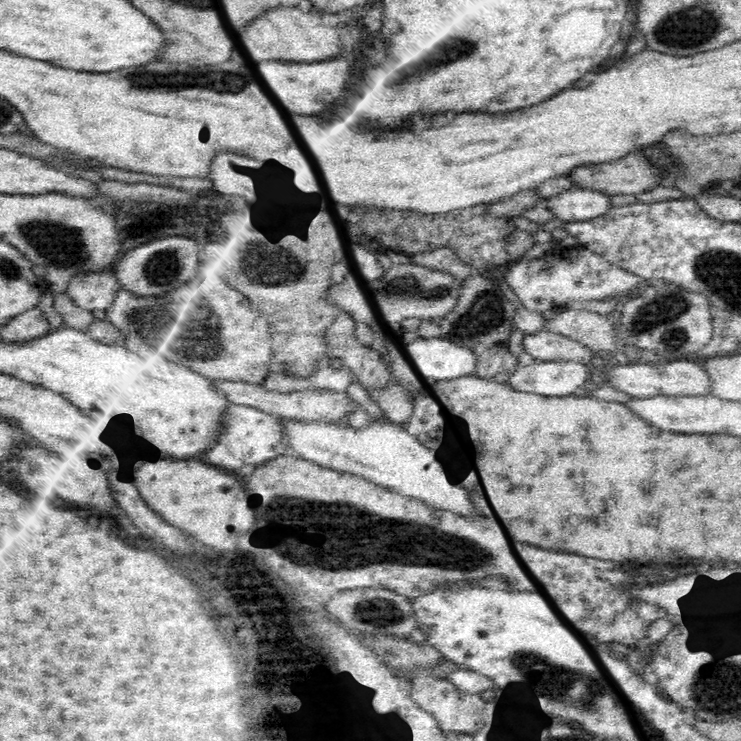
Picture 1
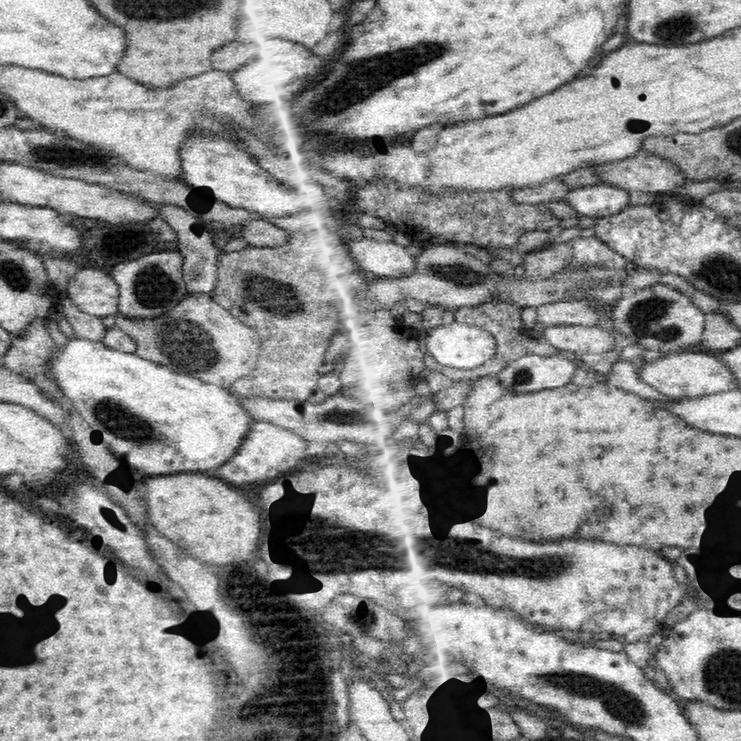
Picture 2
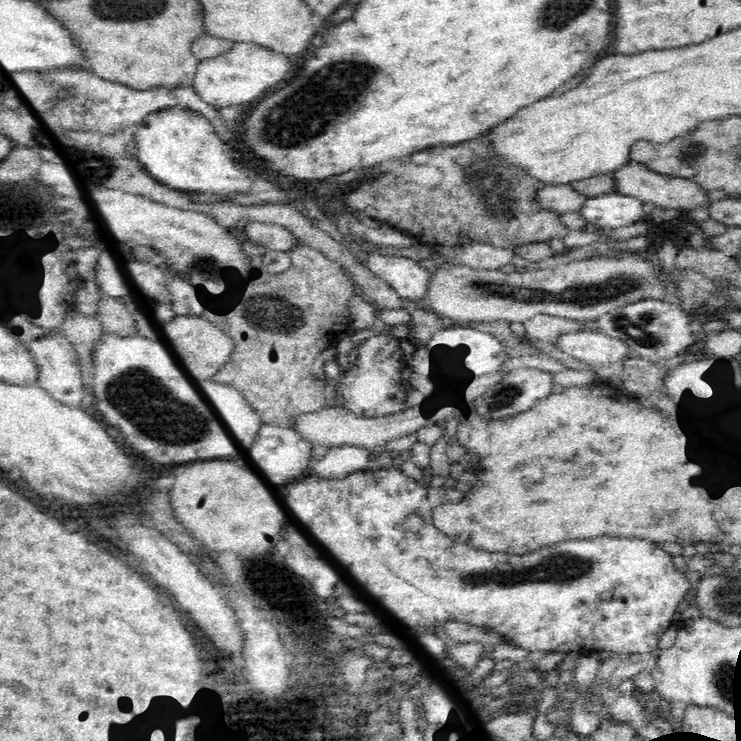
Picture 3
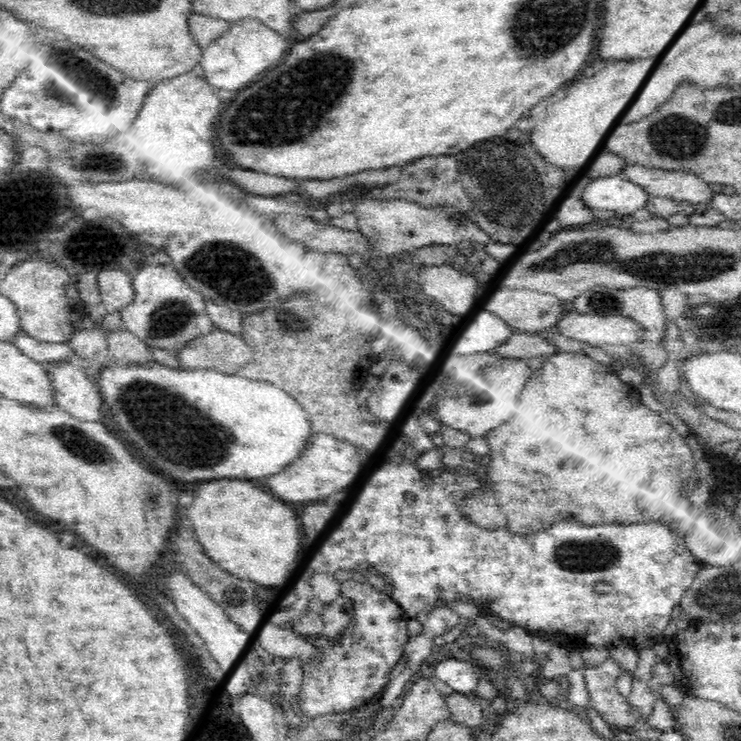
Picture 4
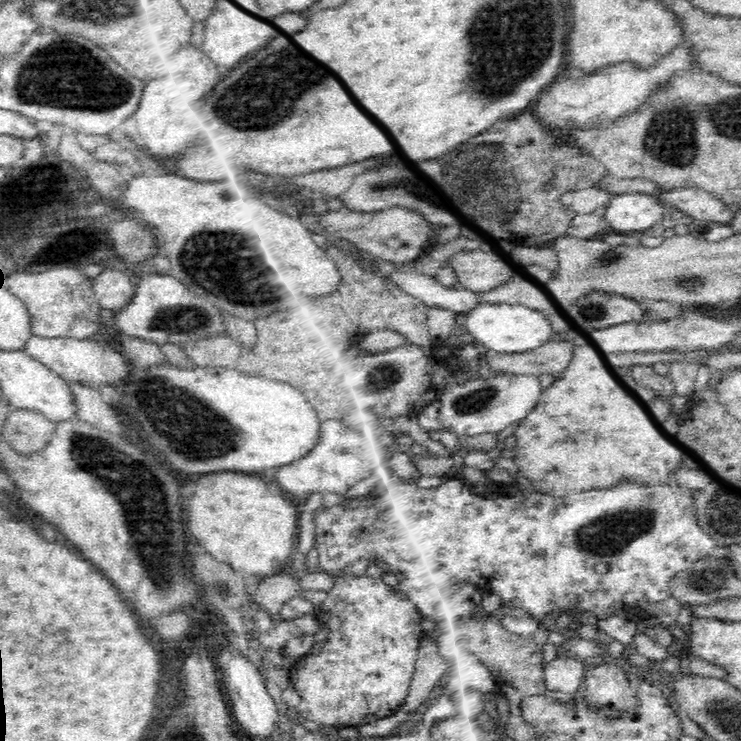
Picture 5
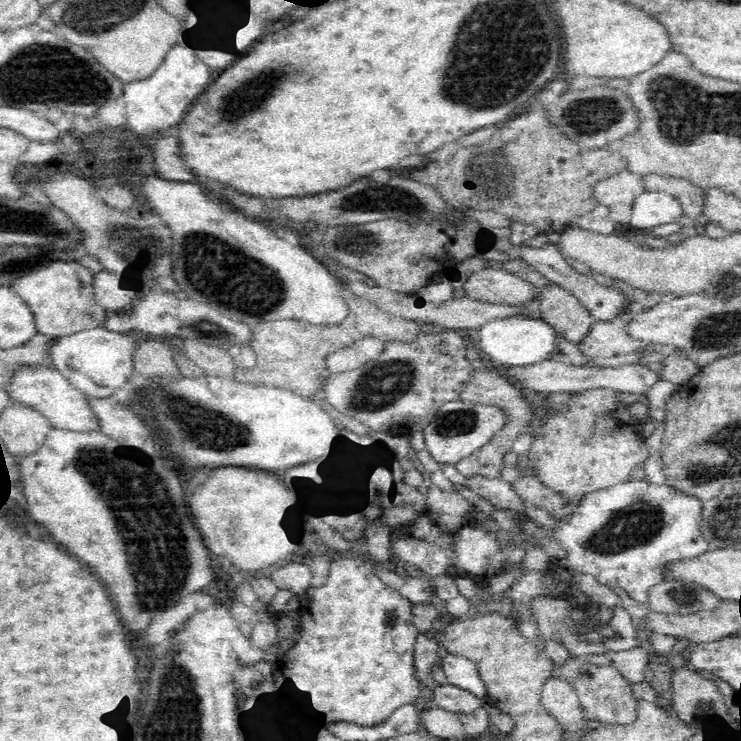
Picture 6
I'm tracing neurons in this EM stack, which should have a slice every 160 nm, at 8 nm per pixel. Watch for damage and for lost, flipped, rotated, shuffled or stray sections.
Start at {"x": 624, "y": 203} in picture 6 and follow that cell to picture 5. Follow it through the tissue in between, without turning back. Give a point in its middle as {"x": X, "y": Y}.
{"x": 595, "y": 200}

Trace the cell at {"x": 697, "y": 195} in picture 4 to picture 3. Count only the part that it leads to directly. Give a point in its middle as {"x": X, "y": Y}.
{"x": 633, "y": 180}

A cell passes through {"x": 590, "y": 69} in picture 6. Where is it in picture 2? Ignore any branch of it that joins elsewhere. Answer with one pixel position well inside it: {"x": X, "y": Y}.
{"x": 665, "y": 8}

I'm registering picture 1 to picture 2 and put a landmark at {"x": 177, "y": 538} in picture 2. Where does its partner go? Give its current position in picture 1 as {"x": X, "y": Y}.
{"x": 183, "y": 527}

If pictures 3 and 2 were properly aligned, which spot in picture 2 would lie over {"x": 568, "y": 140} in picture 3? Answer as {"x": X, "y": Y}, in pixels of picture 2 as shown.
{"x": 570, "y": 132}

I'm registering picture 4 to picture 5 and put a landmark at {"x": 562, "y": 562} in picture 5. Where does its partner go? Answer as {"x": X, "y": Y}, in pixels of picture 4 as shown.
{"x": 553, "y": 573}

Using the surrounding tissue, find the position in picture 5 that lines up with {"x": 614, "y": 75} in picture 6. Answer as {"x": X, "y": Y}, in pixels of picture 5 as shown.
{"x": 602, "y": 79}

